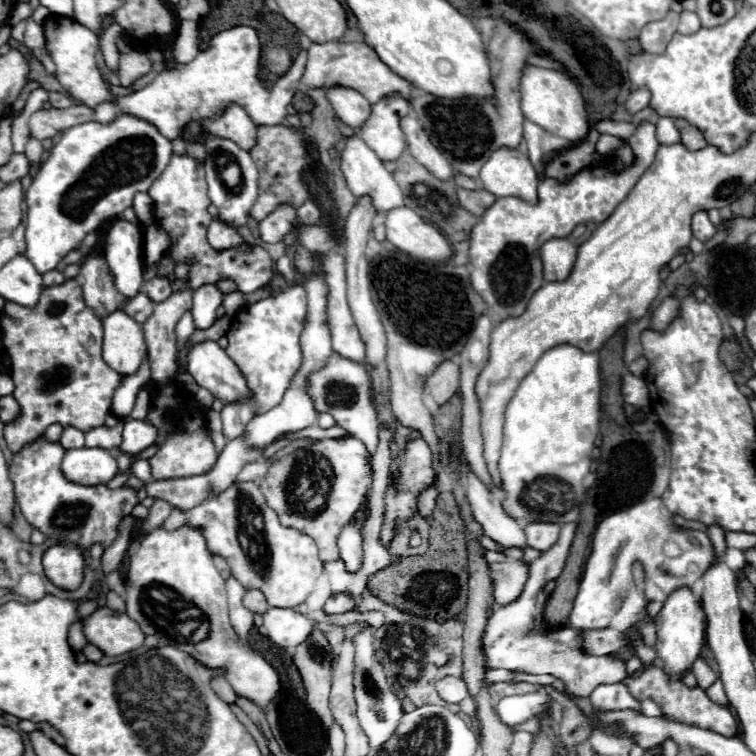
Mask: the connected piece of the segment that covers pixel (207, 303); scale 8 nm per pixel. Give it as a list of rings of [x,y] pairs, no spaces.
[[[206,284],[200,286],[194,292],[194,306],[192,306],[192,316],[194,316],[194,324],[200,330],[210,328],[216,322],[216,310],[222,304],[224,294],[218,290],[216,284]]]

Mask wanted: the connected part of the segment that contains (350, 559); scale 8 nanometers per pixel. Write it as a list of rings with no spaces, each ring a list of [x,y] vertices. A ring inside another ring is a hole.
[[[348,524],[338,538],[338,548],[340,548],[340,558],[346,562],[346,568],[350,572],[358,570],[362,562],[362,526]]]

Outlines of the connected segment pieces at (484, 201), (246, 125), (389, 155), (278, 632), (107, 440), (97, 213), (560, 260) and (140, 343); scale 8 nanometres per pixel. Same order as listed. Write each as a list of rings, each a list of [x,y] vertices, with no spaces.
[[[458,188],[458,202],[462,208],[466,208],[468,212],[472,212],[474,216],[482,216],[482,212],[486,212],[486,208],[490,208],[490,204],[494,204],[496,196],[486,192],[486,190],[464,190]]]
[[[232,104],[218,120],[204,122],[202,126],[208,134],[228,138],[246,152],[250,152],[250,148],[254,148],[256,144],[258,126],[250,120],[250,116],[246,116],[246,112],[238,104]]]
[[[400,94],[384,96],[372,106],[372,114],[360,130],[360,138],[380,156],[380,160],[396,160],[402,154],[406,136],[402,136],[400,120],[408,114],[410,102]]]
[[[270,608],[264,614],[264,626],[270,640],[286,650],[302,644],[312,632],[312,622],[290,608]]]
[[[122,418],[116,428],[108,428],[108,426],[92,428],[92,430],[86,434],[86,446],[88,446],[88,448],[98,446],[98,448],[106,448],[106,450],[112,450],[112,448],[118,448],[118,450],[120,450],[124,422],[126,422],[126,418]]]
[[[118,114],[110,124],[84,122],[62,132],[60,142],[52,148],[48,160],[42,164],[26,192],[26,258],[40,274],[54,270],[70,250],[82,244],[86,234],[94,232],[110,218],[120,218],[122,212],[132,206],[134,194],[148,192],[150,184],[168,166],[170,156],[172,142],[166,140],[154,124],[130,114]]]
[[[552,238],[540,248],[540,258],[544,264],[544,280],[558,282],[566,280],[574,268],[576,244],[570,238]]]
[[[122,310],[108,314],[104,320],[104,360],[122,376],[138,372],[142,360],[148,356],[142,326]]]

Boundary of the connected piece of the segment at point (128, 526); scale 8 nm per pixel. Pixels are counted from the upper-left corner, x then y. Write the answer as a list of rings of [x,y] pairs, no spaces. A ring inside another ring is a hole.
[[[126,518],[122,528],[120,528],[120,534],[118,538],[112,542],[112,546],[106,548],[104,556],[102,556],[102,576],[108,576],[110,572],[114,572],[118,568],[118,564],[122,562],[128,546],[130,546],[130,530],[132,530],[132,524],[134,524],[134,518]]]

